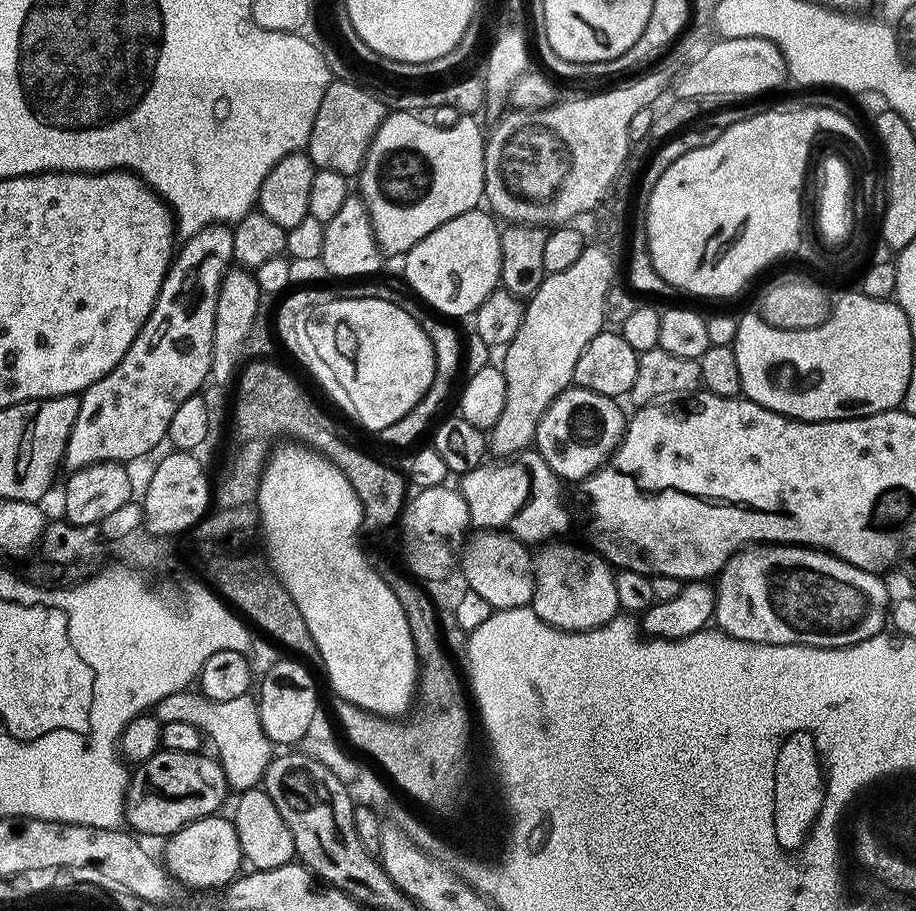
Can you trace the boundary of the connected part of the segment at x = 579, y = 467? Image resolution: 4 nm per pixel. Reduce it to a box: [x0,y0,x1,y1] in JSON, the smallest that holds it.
[534,386,626,482]

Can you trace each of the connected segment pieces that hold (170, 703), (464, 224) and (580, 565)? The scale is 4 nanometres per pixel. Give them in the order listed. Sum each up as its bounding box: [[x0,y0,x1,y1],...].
[[154,690,274,794],[403,206,501,317],[530,542,621,632]]

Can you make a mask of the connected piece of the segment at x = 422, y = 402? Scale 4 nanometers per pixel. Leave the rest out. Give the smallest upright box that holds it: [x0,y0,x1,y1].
[350,282,462,448]

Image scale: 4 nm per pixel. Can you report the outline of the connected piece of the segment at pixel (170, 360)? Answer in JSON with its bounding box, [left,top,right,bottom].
[64,224,233,469]

